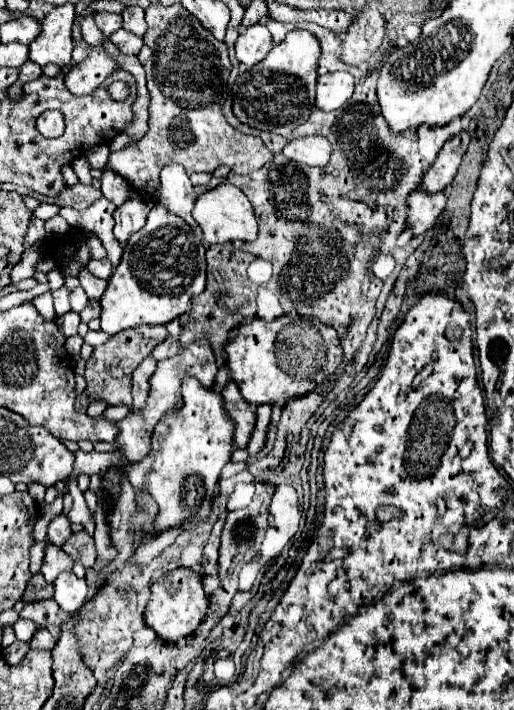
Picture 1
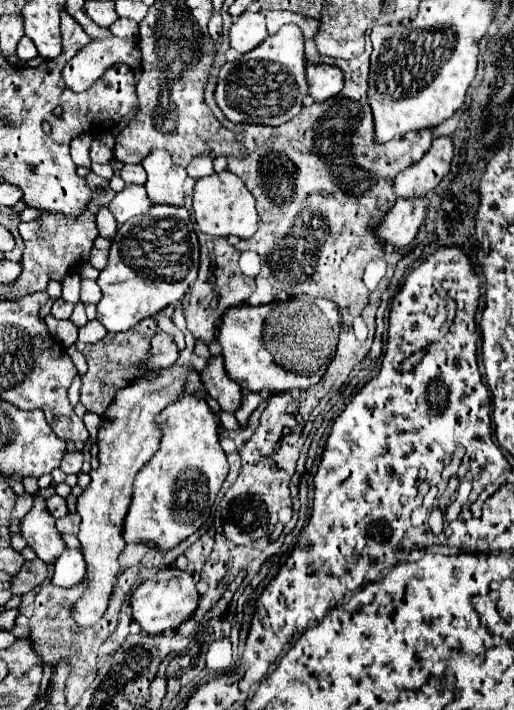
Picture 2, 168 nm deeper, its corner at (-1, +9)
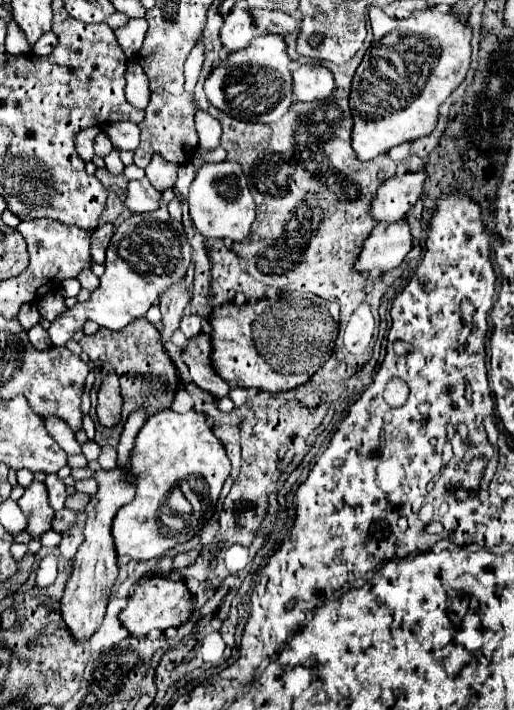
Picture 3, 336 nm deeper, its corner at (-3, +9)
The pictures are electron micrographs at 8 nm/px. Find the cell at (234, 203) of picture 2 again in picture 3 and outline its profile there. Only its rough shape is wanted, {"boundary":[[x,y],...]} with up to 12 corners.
{"boundary":[[235,161],[205,163],[189,189],[195,229],[243,241],[255,203]]}

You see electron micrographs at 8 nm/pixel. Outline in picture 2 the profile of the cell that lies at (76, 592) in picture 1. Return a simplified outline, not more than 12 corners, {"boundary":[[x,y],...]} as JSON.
{"boundary":[[65,549],[55,561],[53,585],[83,583],[87,567],[77,549]]}

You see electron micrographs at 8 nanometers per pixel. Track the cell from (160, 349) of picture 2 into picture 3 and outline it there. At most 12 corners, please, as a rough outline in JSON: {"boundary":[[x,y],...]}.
{"boundary":[[183,283],[161,293],[163,343],[179,329],[191,295]]}

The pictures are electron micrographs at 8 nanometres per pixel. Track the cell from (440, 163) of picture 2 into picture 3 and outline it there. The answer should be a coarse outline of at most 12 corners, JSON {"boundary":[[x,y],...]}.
{"boundary":[[425,171],[387,179],[371,199],[375,223],[399,221],[421,197]]}

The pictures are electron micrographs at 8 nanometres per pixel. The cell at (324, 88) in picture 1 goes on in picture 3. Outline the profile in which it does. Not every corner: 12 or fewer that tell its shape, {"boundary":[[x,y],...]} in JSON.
{"boundary":[[295,65],[297,101],[327,99],[335,87],[323,65]]}

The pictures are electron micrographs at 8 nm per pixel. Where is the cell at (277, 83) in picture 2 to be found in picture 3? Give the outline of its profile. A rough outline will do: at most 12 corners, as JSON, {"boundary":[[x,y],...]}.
{"boundary":[[281,35],[255,37],[205,81],[209,101],[249,123],[293,103]]}

